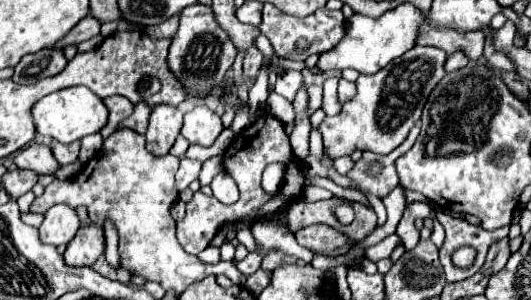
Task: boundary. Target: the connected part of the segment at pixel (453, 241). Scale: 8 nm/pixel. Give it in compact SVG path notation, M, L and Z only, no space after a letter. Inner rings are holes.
M441 213L437 215L439 223L443 225L445 229L445 243L441 247L441 265L445 269L445 275L447 275L447 281L463 281L467 277L471 277L473 273L479 271L479 267L483 265L485 261L485 255L487 255L487 249L493 241L501 239L501 237L507 237L509 233L510 225L505 225L501 229L495 229L495 231L485 231L483 227L475 227L471 223L467 223L465 219L461 217L451 217L447 213ZM459 247L473 247L477 251L475 255L475 261L471 267L457 267L453 263L453 253L459 249Z

